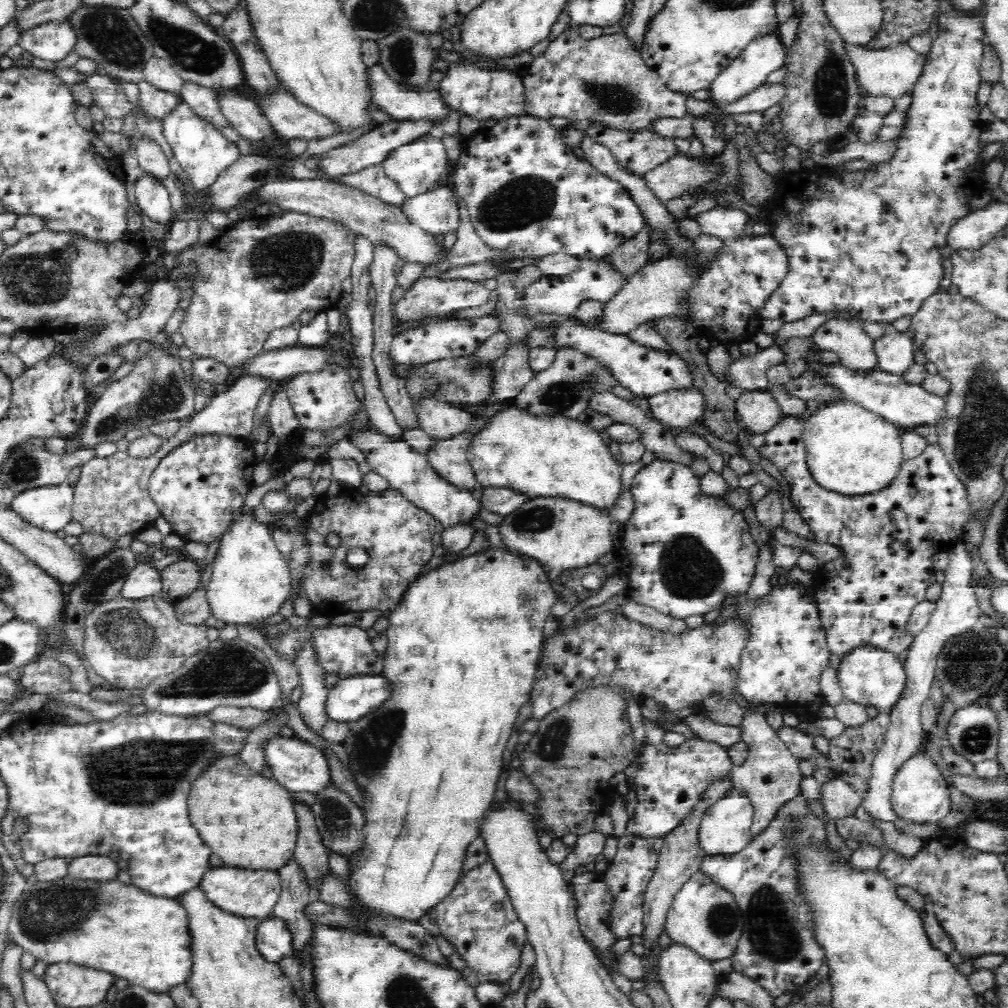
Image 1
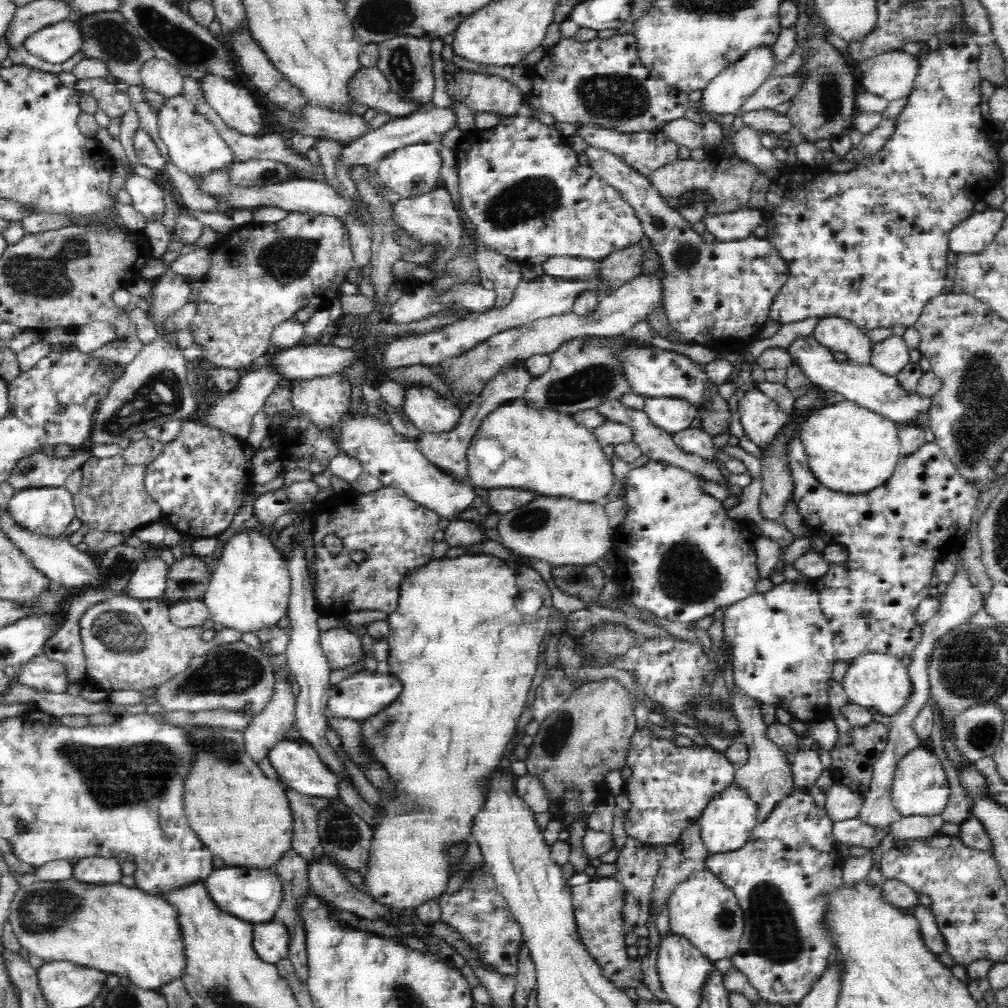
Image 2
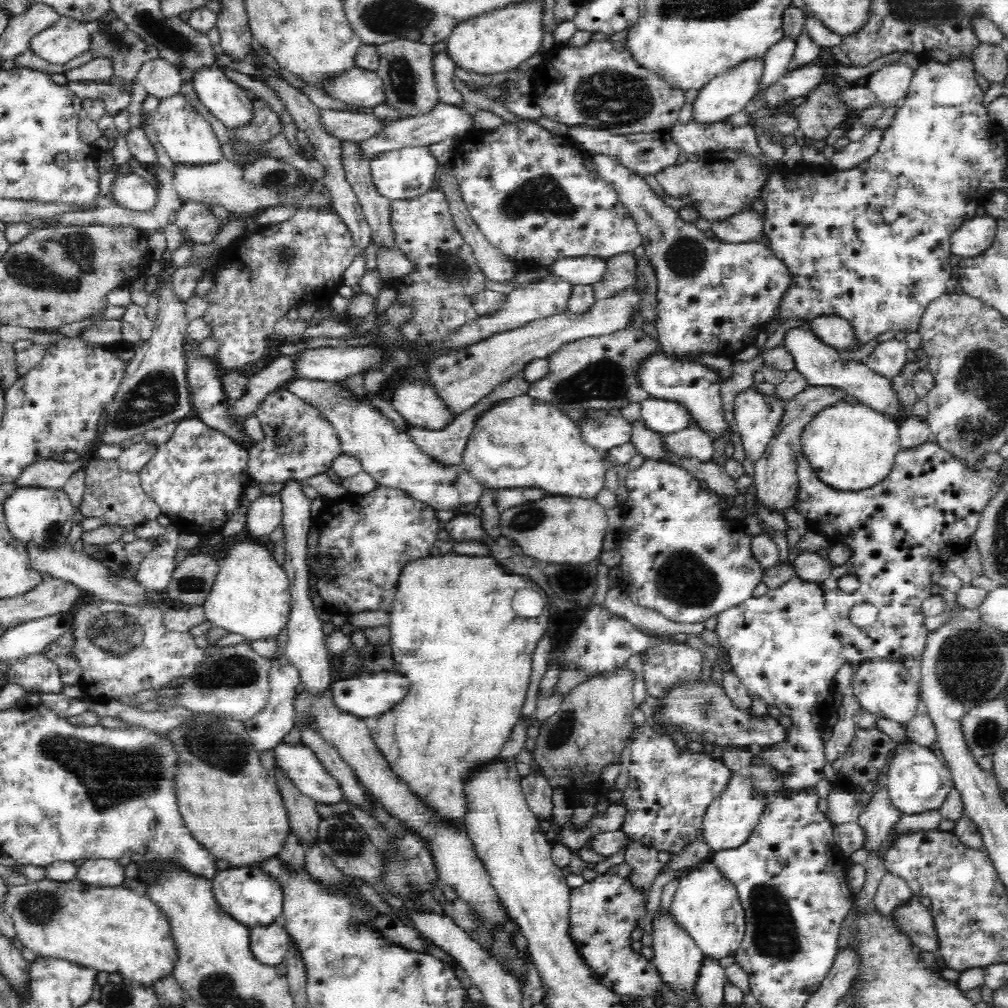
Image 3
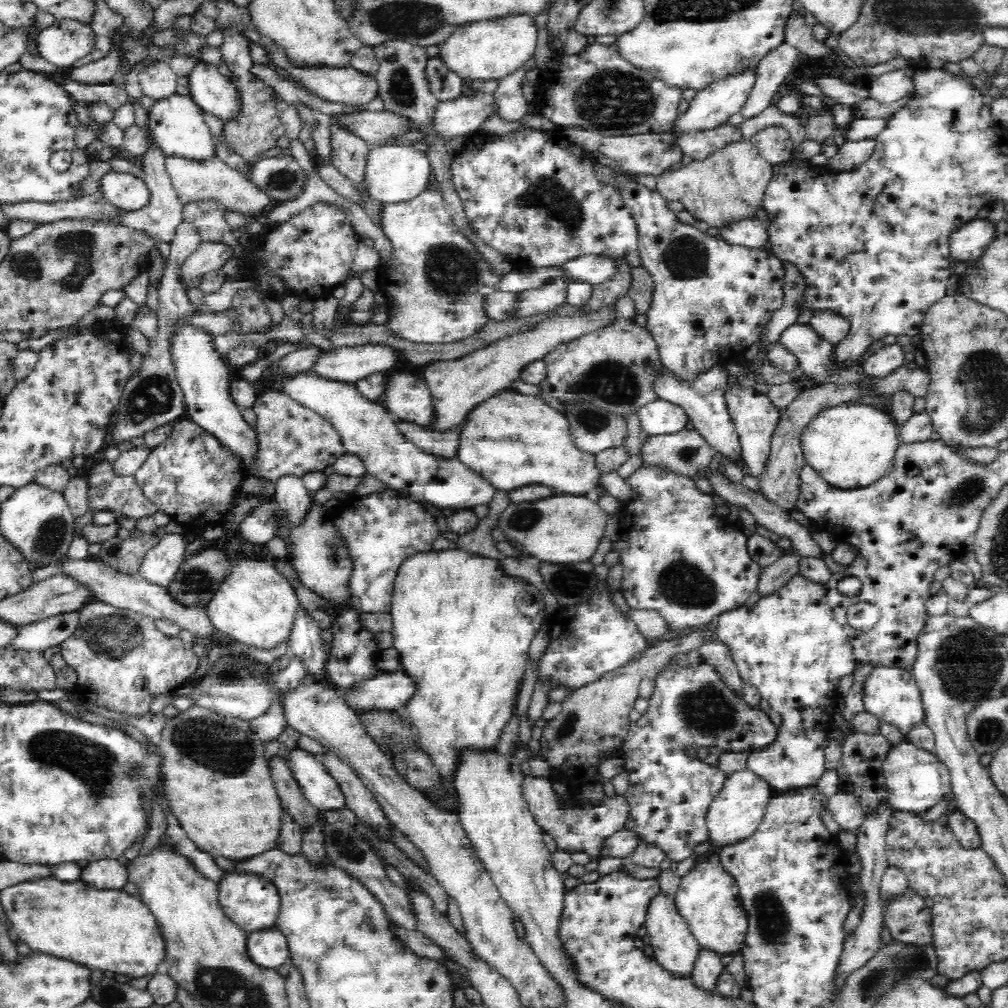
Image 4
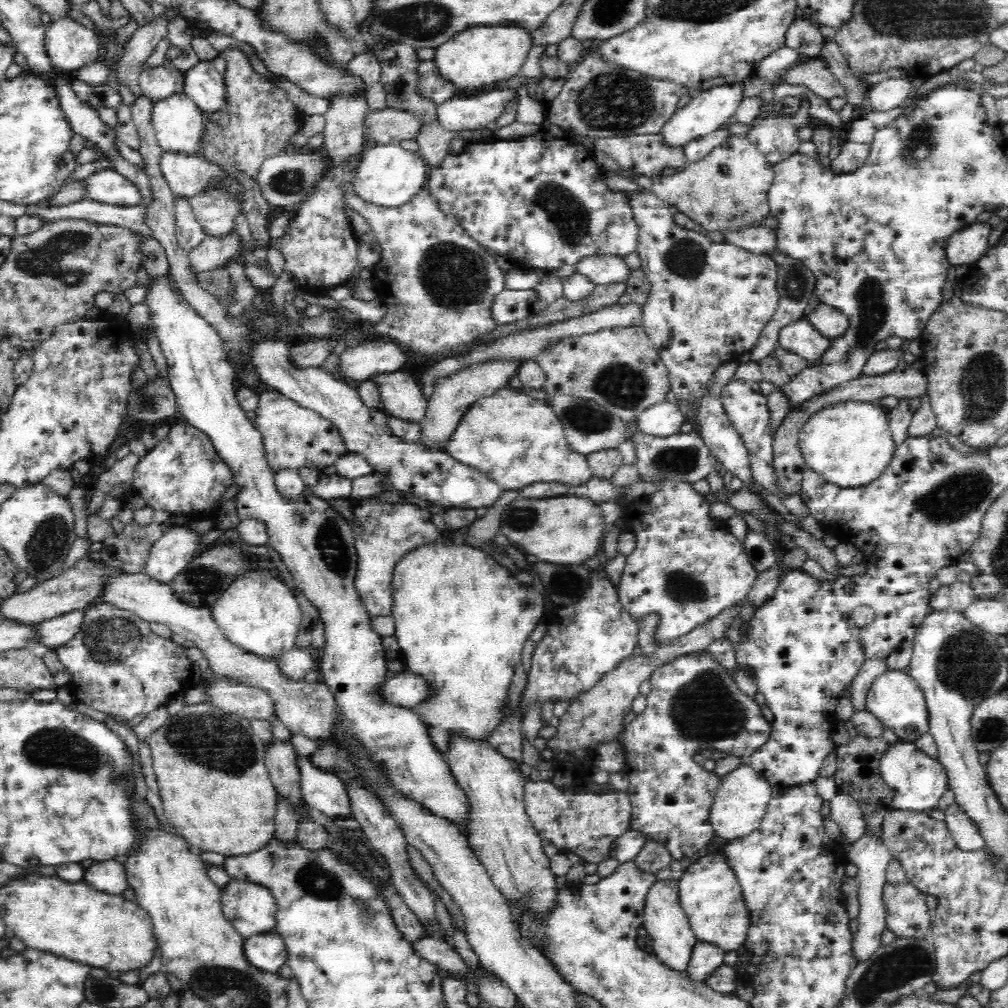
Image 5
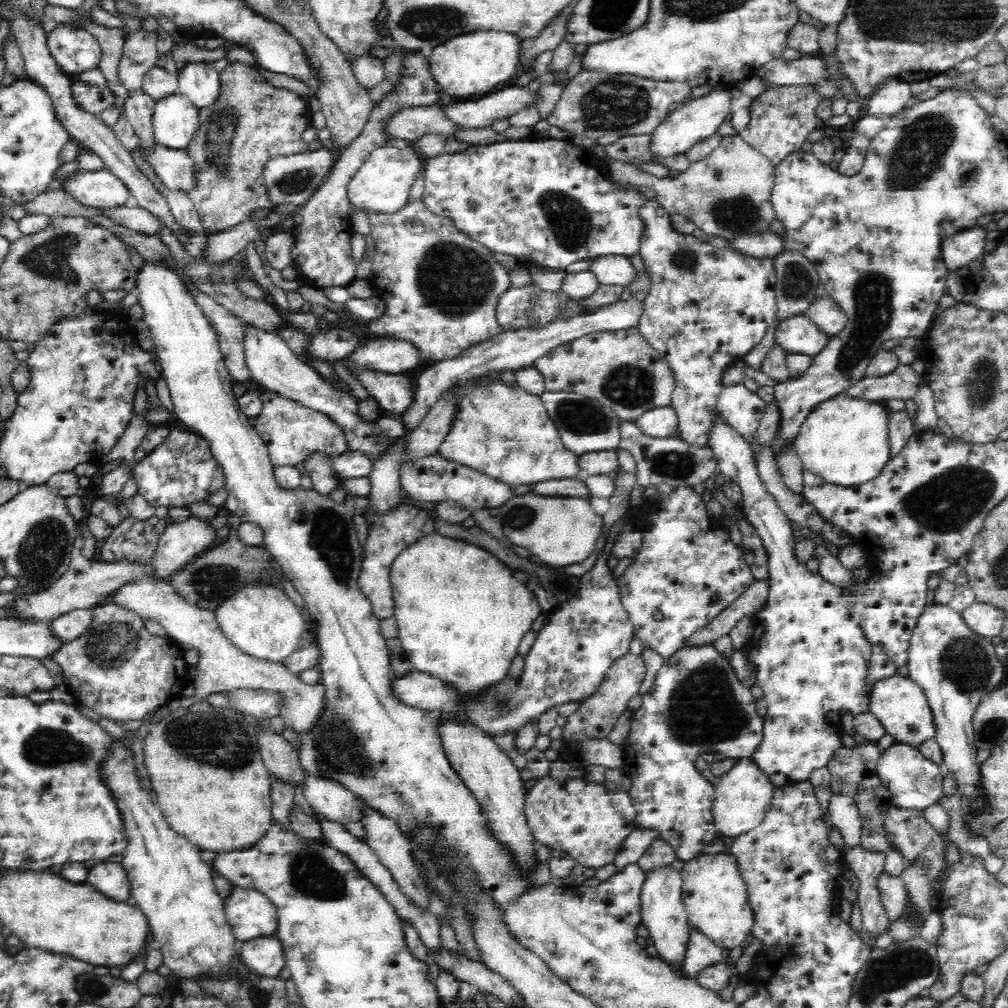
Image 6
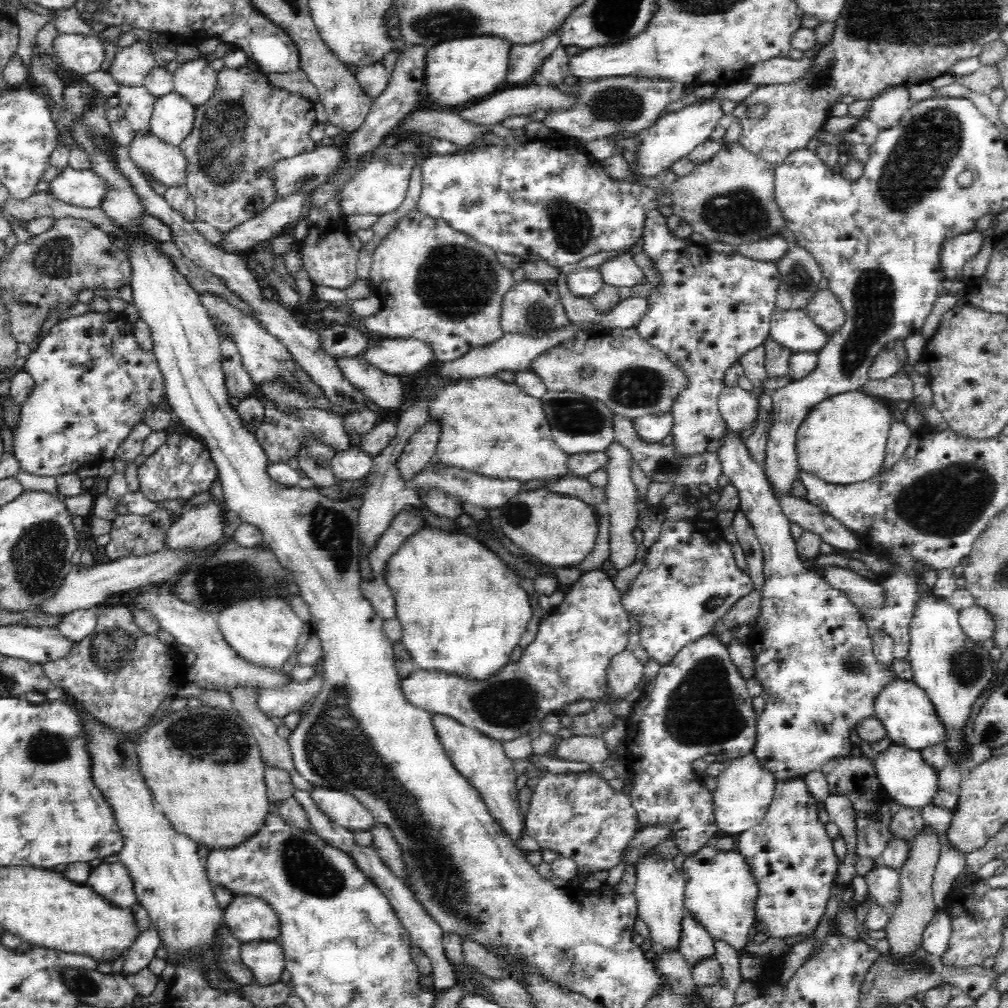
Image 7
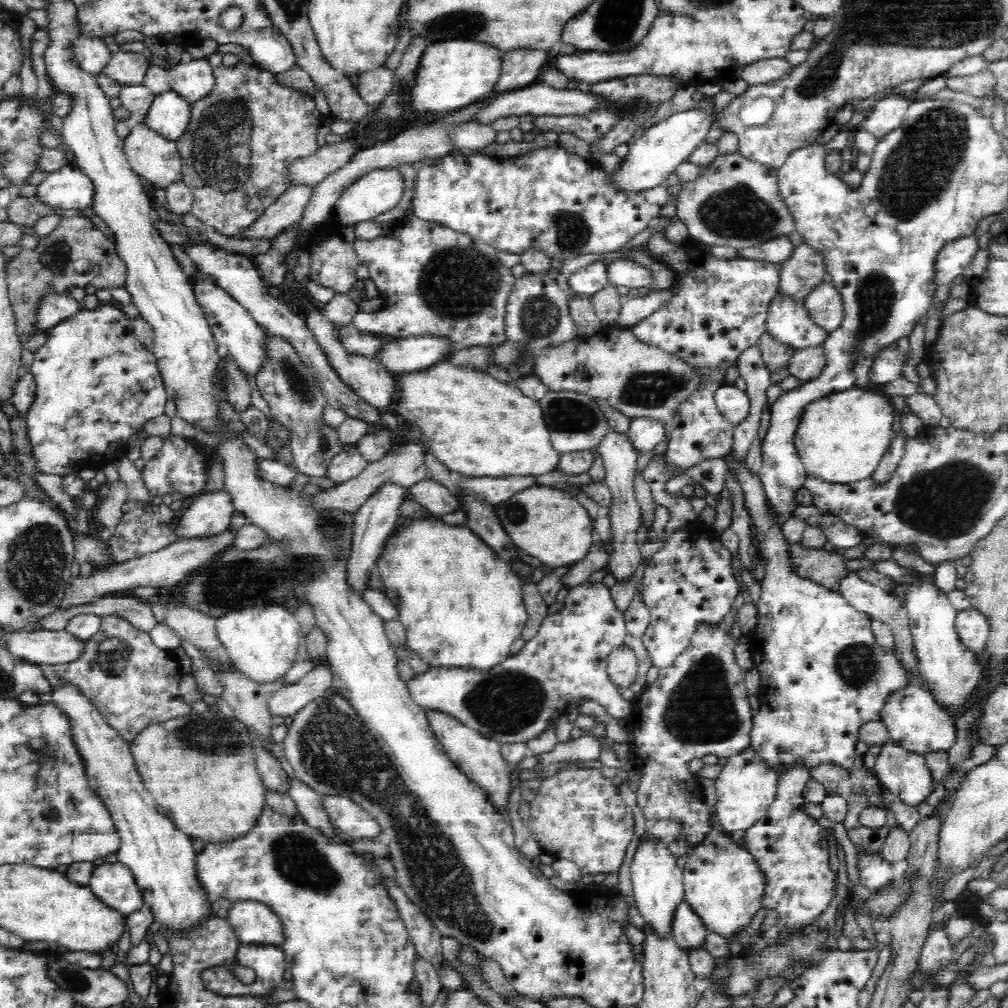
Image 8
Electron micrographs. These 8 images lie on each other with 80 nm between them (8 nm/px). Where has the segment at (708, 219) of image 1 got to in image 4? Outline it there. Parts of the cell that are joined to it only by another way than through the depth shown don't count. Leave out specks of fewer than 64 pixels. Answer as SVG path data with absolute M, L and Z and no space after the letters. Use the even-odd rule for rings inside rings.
M742 218L718 227L719 236L727 243L752 248L763 248L768 242L765 225L754 218Z

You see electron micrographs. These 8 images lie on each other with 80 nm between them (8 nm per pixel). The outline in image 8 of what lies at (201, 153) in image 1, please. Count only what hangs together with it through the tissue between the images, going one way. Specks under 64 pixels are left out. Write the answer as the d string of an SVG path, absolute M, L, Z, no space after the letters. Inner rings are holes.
M176 91L155 96L145 124L160 137L176 143L182 139L190 120L190 104Z

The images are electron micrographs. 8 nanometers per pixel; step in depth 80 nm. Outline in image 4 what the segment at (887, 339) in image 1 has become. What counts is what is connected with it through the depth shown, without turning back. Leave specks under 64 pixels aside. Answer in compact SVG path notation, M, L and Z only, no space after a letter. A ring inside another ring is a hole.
M896 342L890 343L868 356L861 365L868 375L875 378L886 378L906 363L904 360L906 350Z

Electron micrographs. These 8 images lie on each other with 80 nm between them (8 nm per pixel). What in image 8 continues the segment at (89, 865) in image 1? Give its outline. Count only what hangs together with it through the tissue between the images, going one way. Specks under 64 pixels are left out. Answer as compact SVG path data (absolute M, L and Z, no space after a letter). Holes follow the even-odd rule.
M119 861L115 863L103 863L96 866L92 871L88 885L92 889L92 893L101 902L104 902L104 904L112 907L114 910L119 910L120 913L124 914L124 917L138 910L144 903L130 869Z

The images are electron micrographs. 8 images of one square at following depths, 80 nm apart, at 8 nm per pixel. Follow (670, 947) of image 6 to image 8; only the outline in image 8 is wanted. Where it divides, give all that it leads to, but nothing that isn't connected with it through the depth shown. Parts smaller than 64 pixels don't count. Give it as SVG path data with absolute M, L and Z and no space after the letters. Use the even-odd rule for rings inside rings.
M643 835L636 848L630 866L634 903L650 930L658 938L673 938L672 922L678 906L684 901L683 869L677 865L675 857L666 844L645 842Z

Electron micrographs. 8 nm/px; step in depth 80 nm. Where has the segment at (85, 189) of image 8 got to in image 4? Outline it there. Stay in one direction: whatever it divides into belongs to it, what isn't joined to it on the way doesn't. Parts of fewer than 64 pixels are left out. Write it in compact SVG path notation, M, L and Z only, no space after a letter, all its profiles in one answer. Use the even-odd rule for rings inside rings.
M111 171L101 179L100 189L107 202L120 211L138 211L151 200L150 189L143 177Z

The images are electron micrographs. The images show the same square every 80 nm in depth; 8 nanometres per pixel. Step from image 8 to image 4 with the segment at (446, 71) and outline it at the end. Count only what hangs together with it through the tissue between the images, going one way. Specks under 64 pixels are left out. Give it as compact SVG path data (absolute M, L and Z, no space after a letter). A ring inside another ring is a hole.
M508 13L495 19L480 19L457 26L439 45L439 56L463 80L500 80L534 56L538 38L535 18L530 13Z

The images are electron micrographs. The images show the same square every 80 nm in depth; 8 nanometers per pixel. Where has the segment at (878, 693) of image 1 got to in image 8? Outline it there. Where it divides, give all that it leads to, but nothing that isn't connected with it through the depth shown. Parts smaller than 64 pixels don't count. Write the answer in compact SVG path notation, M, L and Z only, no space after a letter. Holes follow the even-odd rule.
M908 683L890 692L883 702L879 715L887 728L889 740L910 752L922 756L938 750L948 752L948 748L955 742L957 730L955 721L941 709L932 695L916 685Z

